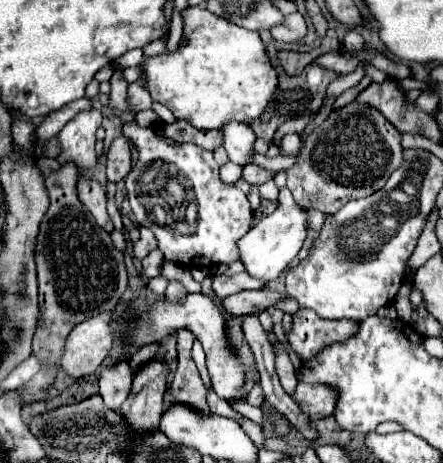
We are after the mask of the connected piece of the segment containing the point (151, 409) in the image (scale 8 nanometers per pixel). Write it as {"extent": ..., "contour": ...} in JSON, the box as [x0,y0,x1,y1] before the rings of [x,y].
{"extent":[119,360,169,432],"contour":[[[149,360],[139,366],[133,378],[133,390],[119,408],[119,414],[135,432],[157,430],[163,414],[163,396],[167,390],[169,366],[165,360]]]}

